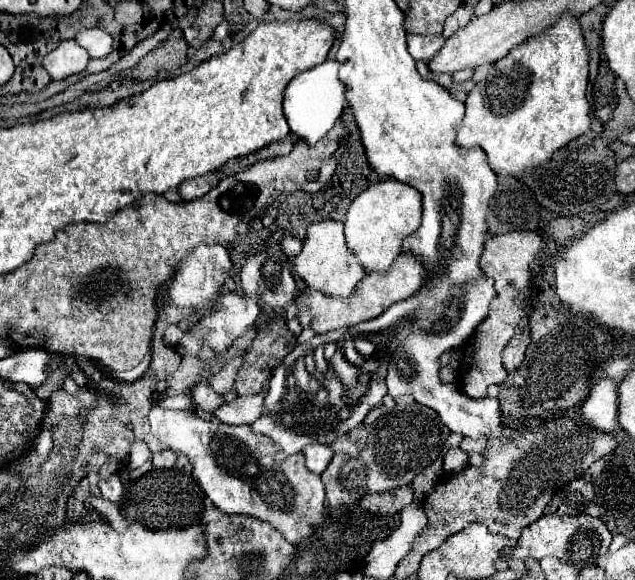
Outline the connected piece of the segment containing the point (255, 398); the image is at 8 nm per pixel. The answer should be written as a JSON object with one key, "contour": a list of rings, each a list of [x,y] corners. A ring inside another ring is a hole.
{"contour":[[[263,394],[237,396],[229,404],[221,404],[213,416],[225,424],[251,424],[263,414]]]}

